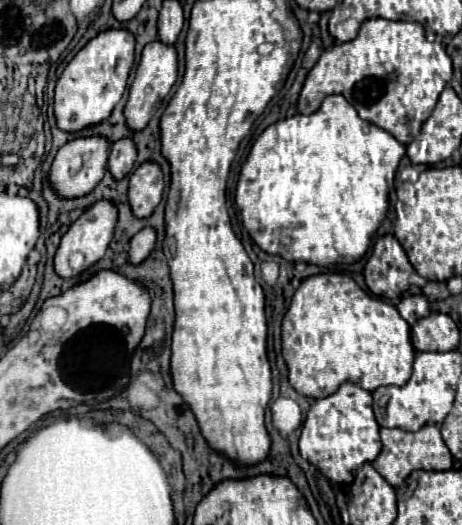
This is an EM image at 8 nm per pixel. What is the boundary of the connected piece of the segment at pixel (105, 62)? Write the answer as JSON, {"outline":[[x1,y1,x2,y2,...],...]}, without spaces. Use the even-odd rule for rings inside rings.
{"outline":[[124,28,102,30,94,36,64,68,56,84,54,96,54,114,58,128,66,132,82,130,90,124,102,122,110,116,112,108,120,102,122,92,126,90,128,74,134,64,134,34]]}

